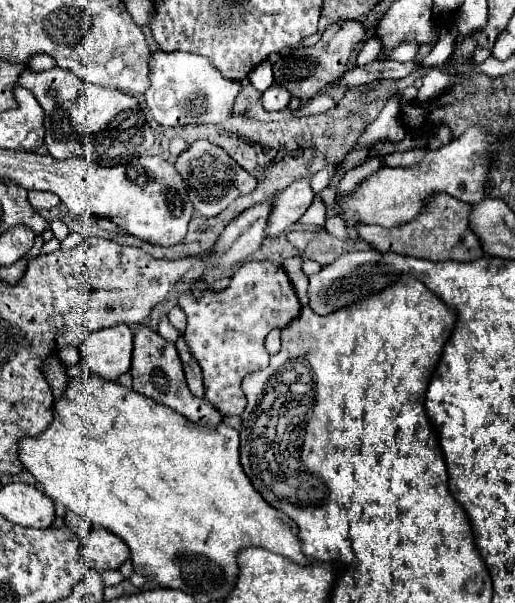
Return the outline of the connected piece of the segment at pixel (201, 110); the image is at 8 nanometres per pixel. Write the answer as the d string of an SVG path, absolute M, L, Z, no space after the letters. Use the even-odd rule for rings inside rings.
M154 53L150 59L150 89L146 105L164 127L192 123L224 123L234 113L234 103L240 95L240 83L224 79L206 57L192 53Z

